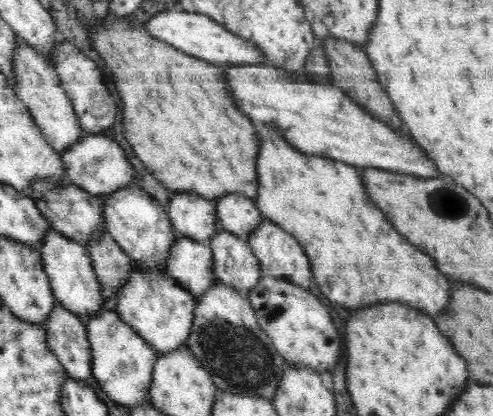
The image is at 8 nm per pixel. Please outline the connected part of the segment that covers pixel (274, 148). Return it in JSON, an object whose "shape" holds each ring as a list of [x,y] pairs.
{"shape":[[[254,124],[260,152],[258,164],[258,196],[254,198],[263,218],[274,221],[300,244],[311,266],[313,280],[322,294],[336,304],[350,308],[350,304],[362,304],[362,300],[406,300],[408,304],[418,304],[426,308],[430,316],[446,304],[446,288],[450,282],[444,278],[434,259],[413,246],[399,233],[385,214],[375,206],[362,188],[363,180],[358,180],[358,172],[344,164],[336,164],[330,158],[303,153],[286,141],[277,124]]]}

